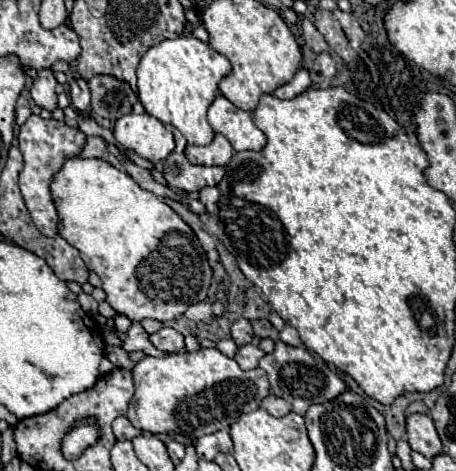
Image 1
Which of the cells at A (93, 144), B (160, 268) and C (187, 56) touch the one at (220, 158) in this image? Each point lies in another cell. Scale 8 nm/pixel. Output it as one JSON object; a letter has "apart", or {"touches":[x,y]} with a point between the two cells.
{"A":"apart","B":"apart","C":{"touches":[203,145]}}

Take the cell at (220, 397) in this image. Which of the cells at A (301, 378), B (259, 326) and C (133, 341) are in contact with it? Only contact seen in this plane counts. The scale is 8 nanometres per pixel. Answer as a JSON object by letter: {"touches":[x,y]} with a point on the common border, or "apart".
{"A":{"touches":[266,377]},"B":"apart","C":{"touches":[155,357]}}

